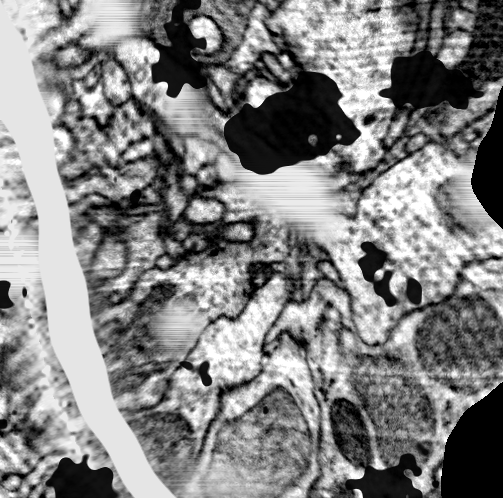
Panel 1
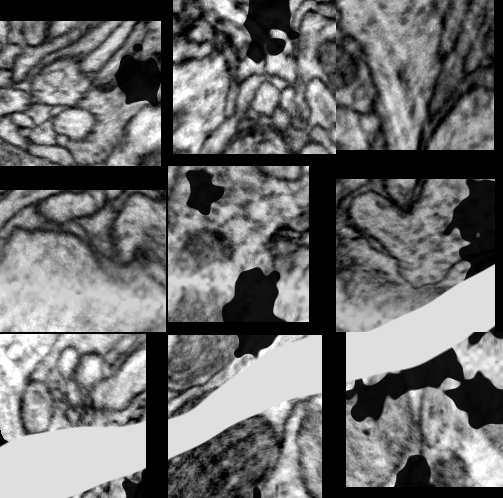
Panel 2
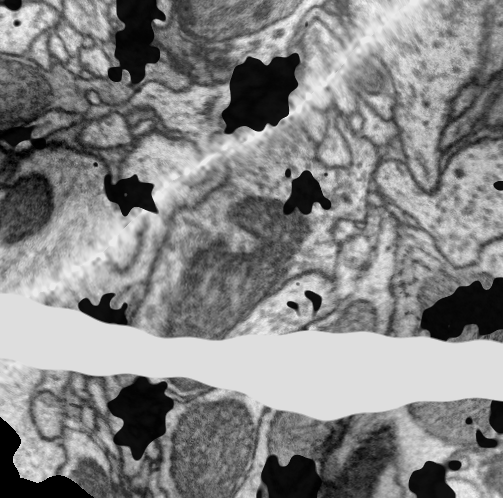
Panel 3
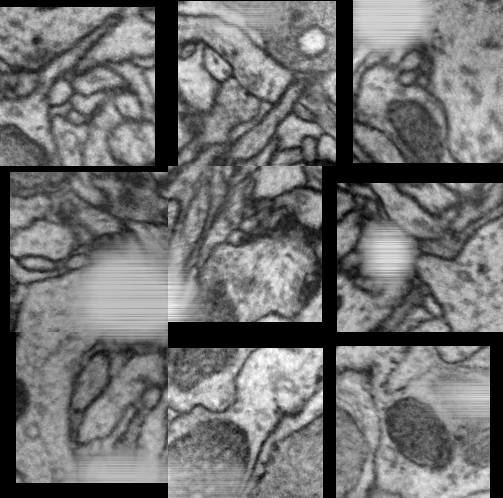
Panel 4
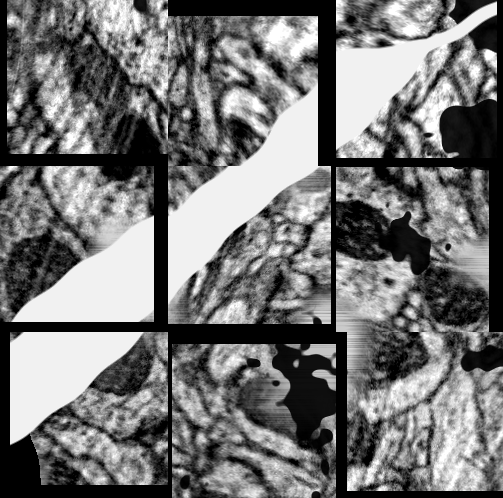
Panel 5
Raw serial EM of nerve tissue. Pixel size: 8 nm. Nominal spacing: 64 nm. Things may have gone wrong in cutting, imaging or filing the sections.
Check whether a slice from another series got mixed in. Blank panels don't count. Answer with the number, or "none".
5

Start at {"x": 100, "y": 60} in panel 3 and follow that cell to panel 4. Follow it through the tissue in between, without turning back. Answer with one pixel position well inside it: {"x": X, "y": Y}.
{"x": 140, "y": 145}

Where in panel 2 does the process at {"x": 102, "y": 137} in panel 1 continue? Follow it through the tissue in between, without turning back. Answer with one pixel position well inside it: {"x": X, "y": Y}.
{"x": 118, "y": 104}

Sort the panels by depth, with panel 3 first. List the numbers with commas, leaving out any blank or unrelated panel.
3, 2, 1, 4

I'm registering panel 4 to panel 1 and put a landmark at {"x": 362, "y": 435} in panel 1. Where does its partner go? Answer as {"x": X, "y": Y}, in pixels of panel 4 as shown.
{"x": 429, "y": 432}

